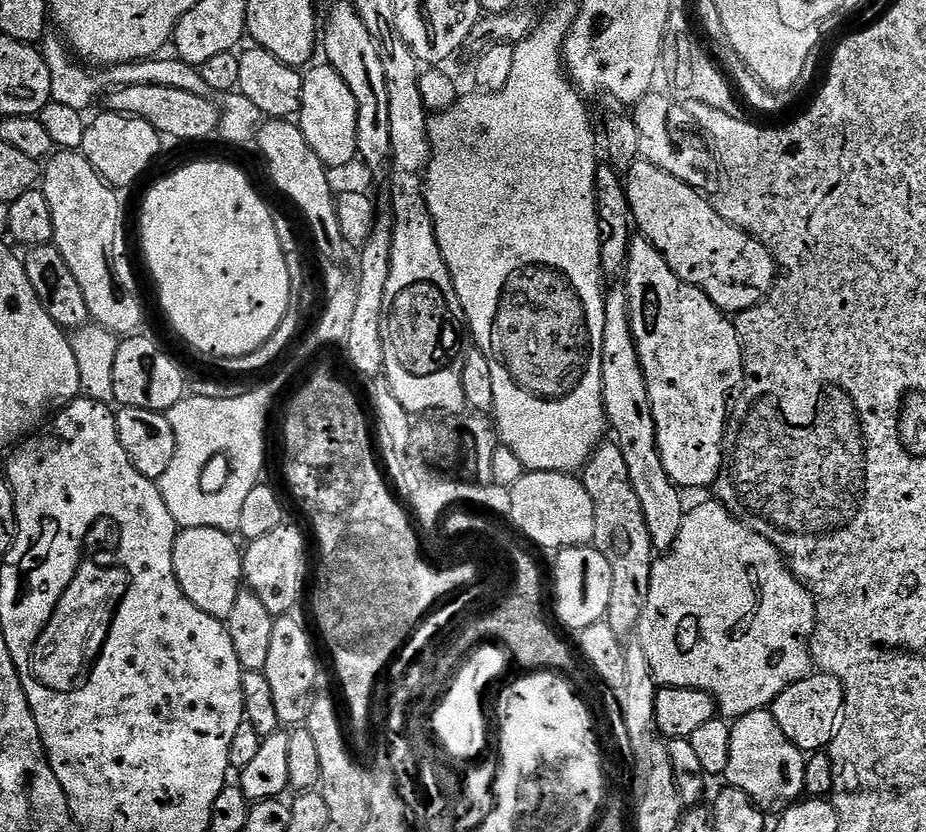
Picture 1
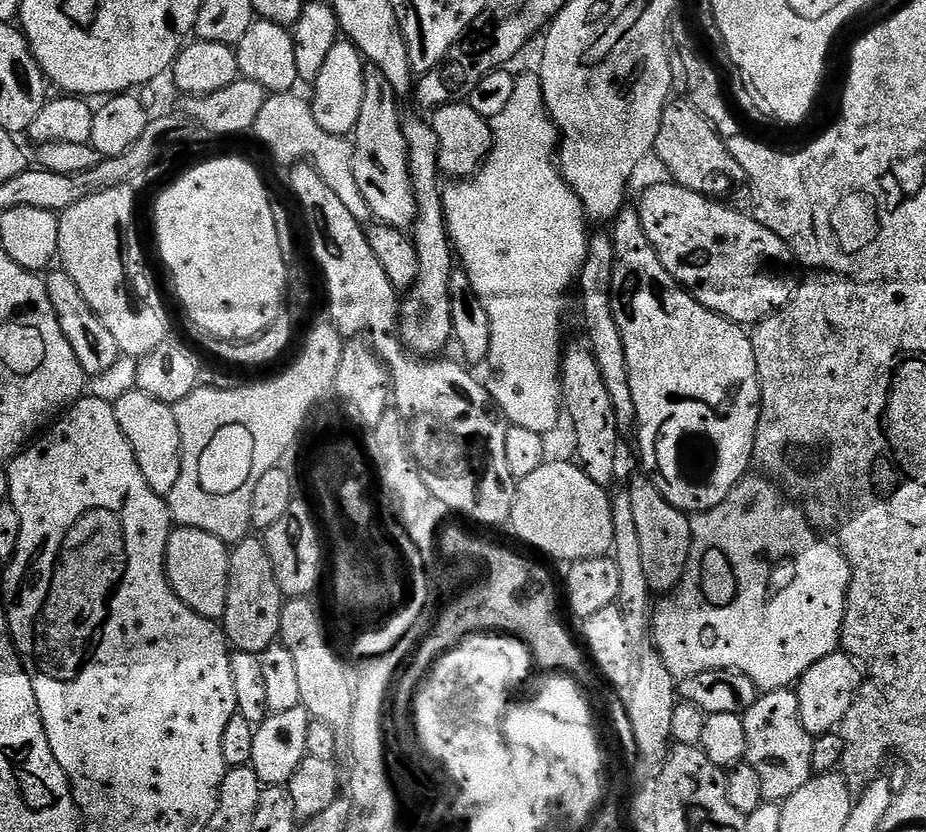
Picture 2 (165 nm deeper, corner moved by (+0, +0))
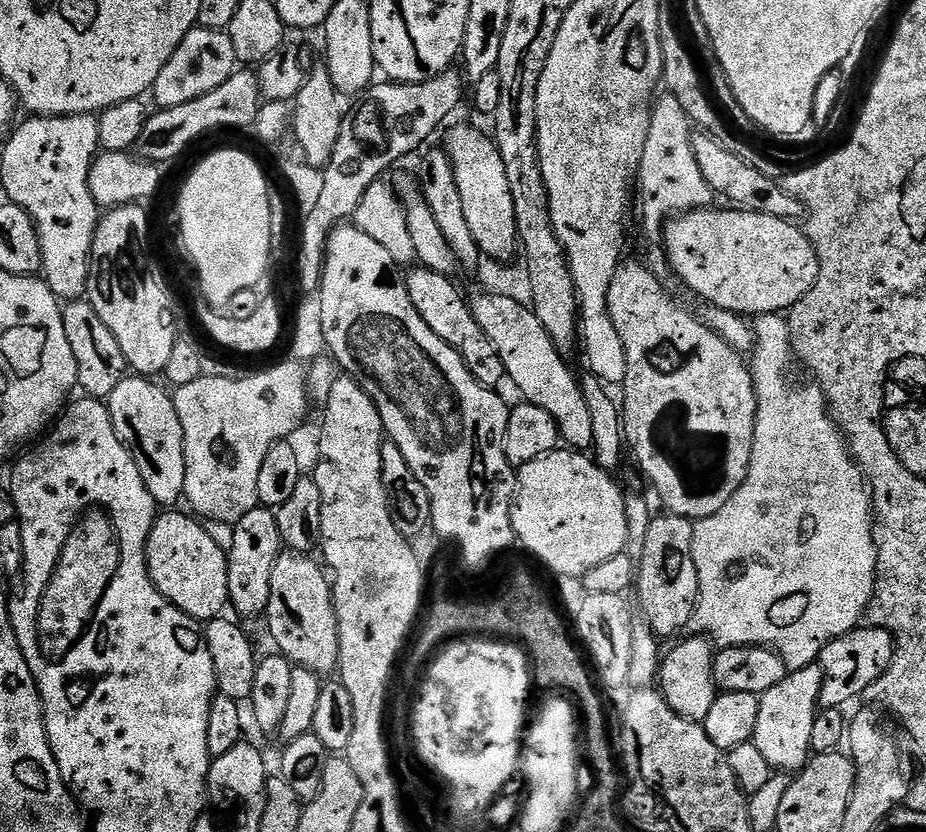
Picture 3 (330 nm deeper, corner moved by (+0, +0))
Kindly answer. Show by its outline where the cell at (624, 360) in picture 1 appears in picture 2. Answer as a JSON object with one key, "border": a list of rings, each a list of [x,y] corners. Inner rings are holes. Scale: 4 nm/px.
{"border":[[[639,475],[628,484],[628,491],[640,538],[644,574],[653,593],[668,591],[671,593],[680,587],[680,582],[688,570],[688,559],[692,549],[692,521],[672,505],[648,477]]]}

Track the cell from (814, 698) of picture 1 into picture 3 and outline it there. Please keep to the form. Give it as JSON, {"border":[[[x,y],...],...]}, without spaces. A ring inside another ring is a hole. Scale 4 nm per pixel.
{"border":[[[857,626],[853,632],[838,637],[826,650],[822,650],[819,658],[820,669],[824,672],[822,678],[822,694],[819,707],[843,709],[844,704],[863,697],[871,684],[884,673],[890,662],[896,657],[896,646],[891,634],[881,628]]]}

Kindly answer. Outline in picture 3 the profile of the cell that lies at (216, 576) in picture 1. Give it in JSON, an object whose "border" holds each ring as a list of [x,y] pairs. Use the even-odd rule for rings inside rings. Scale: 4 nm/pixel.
{"border":[[[180,510],[165,511],[168,512],[165,516],[164,513],[157,515],[152,527],[152,533],[148,539],[148,573],[150,578],[166,599],[174,606],[178,606],[178,610],[182,610],[193,620],[207,622],[223,617],[229,607],[228,553],[218,546],[218,542],[214,542],[214,538],[210,538],[207,527],[199,519],[193,518],[187,511],[184,511],[185,513],[176,511]]]}

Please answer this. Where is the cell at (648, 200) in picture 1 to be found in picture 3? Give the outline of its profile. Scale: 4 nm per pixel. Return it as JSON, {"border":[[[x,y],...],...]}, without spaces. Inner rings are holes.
{"border":[[[712,206],[686,212],[665,227],[662,241],[669,264],[681,282],[705,300],[705,305],[730,310],[745,318],[787,313],[812,289],[818,278],[818,258],[807,231],[791,220],[770,218],[770,214],[745,212],[732,206],[723,207],[717,212]]]}

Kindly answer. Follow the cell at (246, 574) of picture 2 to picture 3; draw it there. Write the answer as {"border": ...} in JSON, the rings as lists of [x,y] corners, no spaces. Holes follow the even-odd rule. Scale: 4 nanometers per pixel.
{"border":[[[257,506],[254,510],[250,510],[250,514],[246,514],[246,518],[237,522],[232,533],[234,542],[226,550],[230,578],[228,602],[231,611],[236,611],[237,617],[245,616],[245,618],[240,617],[245,621],[252,620],[255,616],[263,617],[267,613],[270,602],[270,574],[274,570],[274,562],[278,562],[282,551],[275,511]]]}

